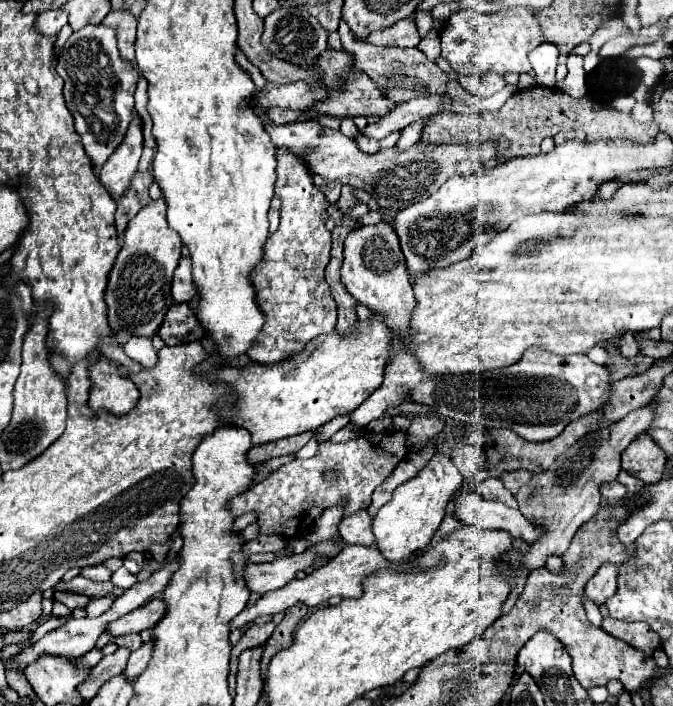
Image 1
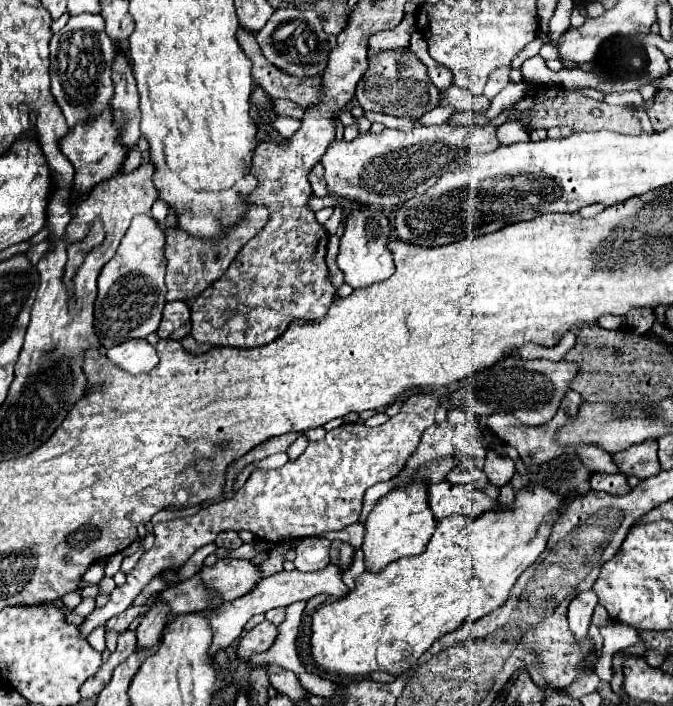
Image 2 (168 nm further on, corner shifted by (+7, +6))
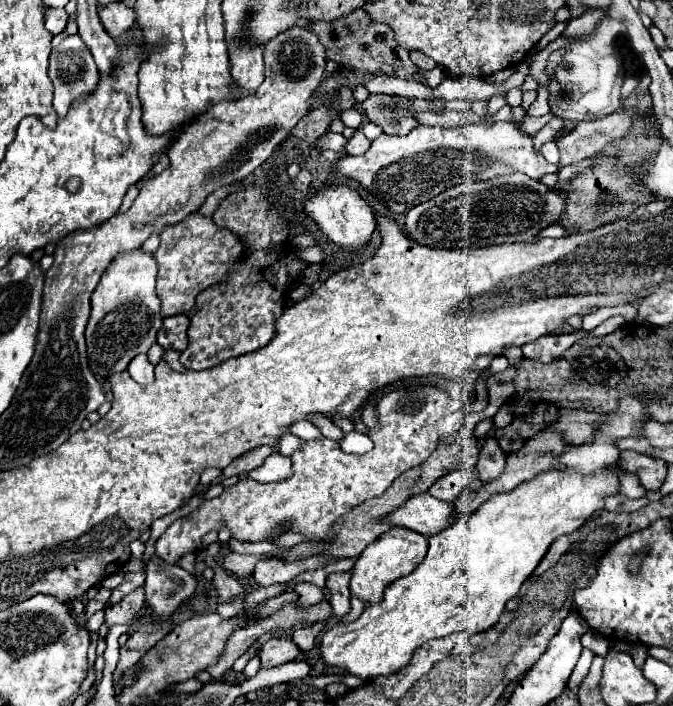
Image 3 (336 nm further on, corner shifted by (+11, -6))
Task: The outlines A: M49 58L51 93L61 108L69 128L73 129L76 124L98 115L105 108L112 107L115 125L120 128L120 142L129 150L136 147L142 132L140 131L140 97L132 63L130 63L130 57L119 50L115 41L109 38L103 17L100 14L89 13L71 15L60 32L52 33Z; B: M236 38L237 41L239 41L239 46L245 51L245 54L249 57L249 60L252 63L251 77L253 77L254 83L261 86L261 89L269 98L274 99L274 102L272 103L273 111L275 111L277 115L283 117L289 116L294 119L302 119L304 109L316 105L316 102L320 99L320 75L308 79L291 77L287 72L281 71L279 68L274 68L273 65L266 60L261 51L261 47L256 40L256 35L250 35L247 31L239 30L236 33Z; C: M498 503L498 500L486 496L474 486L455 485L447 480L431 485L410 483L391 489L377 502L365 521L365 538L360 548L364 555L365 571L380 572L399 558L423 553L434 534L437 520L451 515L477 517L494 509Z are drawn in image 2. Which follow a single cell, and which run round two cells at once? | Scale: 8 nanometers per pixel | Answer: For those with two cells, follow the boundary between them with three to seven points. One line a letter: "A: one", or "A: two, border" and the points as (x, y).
A: two, border (118, 49), (113, 57), (110, 71), (110, 79), (113, 86), (110, 106)
B: two, border (274, 99), (285, 98), (292, 100), (303, 109)
C: two, border (428, 485), (426, 490), (427, 505), (436, 520)

